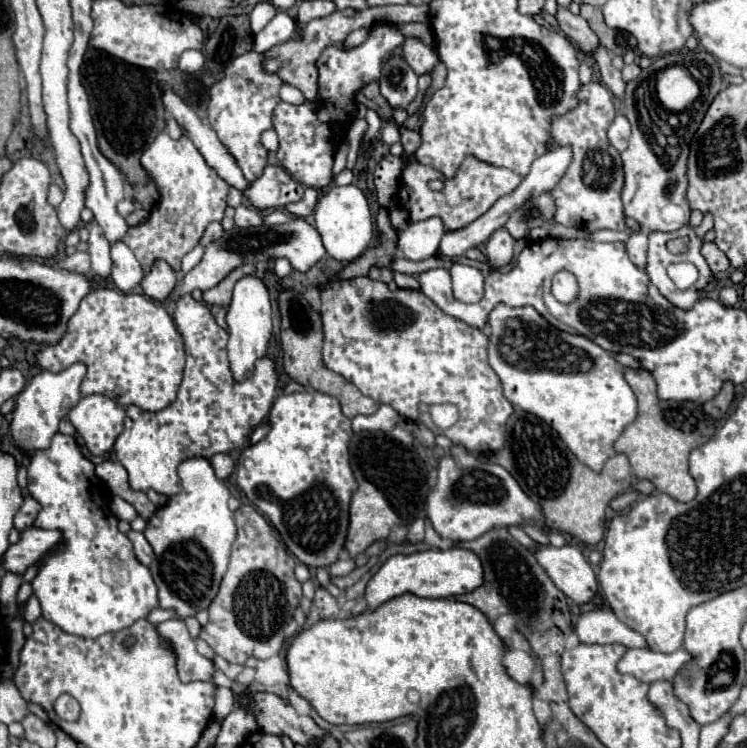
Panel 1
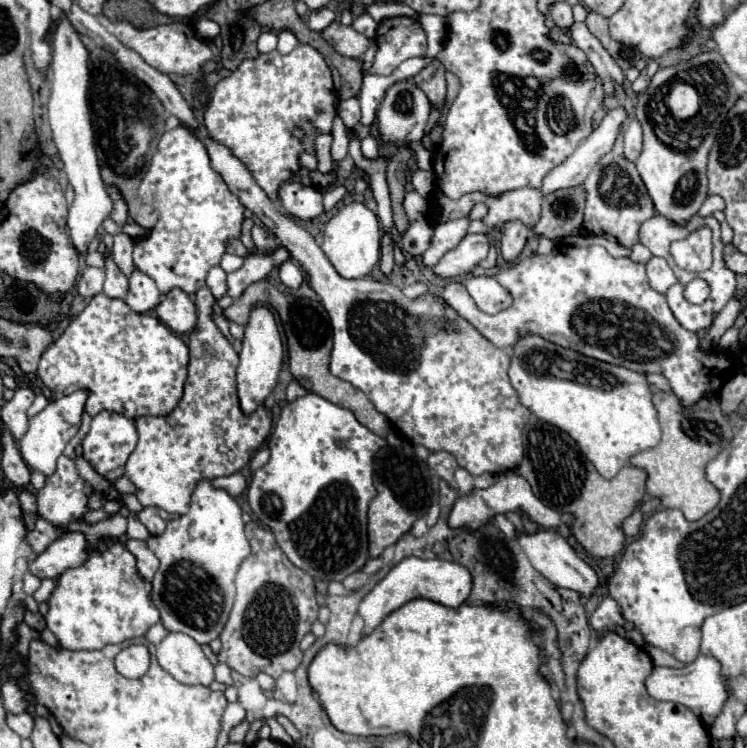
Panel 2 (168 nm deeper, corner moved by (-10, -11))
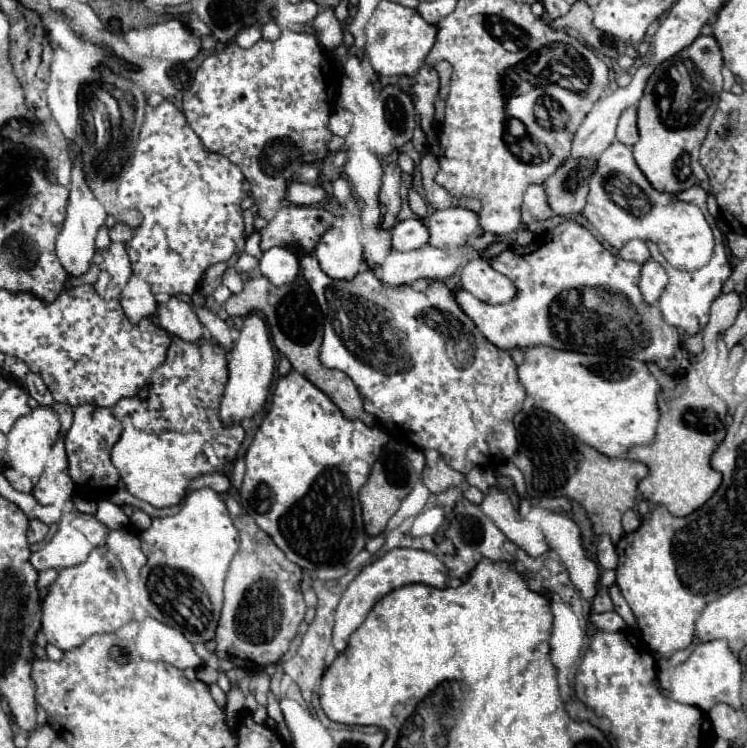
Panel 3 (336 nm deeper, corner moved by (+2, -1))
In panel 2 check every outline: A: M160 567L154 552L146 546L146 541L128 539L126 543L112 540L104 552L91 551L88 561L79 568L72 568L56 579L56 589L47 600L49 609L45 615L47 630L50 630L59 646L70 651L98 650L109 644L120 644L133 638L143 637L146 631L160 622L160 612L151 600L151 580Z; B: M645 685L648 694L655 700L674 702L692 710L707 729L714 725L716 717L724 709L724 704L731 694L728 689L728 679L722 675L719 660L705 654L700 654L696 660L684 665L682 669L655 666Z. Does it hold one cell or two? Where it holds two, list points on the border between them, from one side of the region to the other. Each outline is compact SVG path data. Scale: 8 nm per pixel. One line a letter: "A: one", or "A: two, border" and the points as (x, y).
A: two, border (124, 544), (123, 546), (135, 559), (137, 571), (150, 581)
B: one

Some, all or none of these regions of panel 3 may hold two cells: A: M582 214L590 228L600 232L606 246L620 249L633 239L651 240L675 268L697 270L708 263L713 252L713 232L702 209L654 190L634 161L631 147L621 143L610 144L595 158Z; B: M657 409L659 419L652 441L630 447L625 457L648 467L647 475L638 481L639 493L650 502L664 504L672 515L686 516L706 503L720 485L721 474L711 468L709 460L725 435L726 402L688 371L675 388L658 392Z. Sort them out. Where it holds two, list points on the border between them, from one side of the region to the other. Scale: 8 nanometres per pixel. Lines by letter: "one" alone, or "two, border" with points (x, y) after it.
A: one
B: one

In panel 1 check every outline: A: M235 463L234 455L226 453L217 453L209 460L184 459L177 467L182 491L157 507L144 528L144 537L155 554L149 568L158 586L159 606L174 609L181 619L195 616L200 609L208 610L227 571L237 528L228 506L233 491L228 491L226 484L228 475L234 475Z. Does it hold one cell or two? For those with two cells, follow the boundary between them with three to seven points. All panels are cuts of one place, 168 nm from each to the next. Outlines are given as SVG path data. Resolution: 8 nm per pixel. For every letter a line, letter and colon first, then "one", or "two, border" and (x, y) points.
A: two, border (209, 460), (215, 474), (226, 481)

